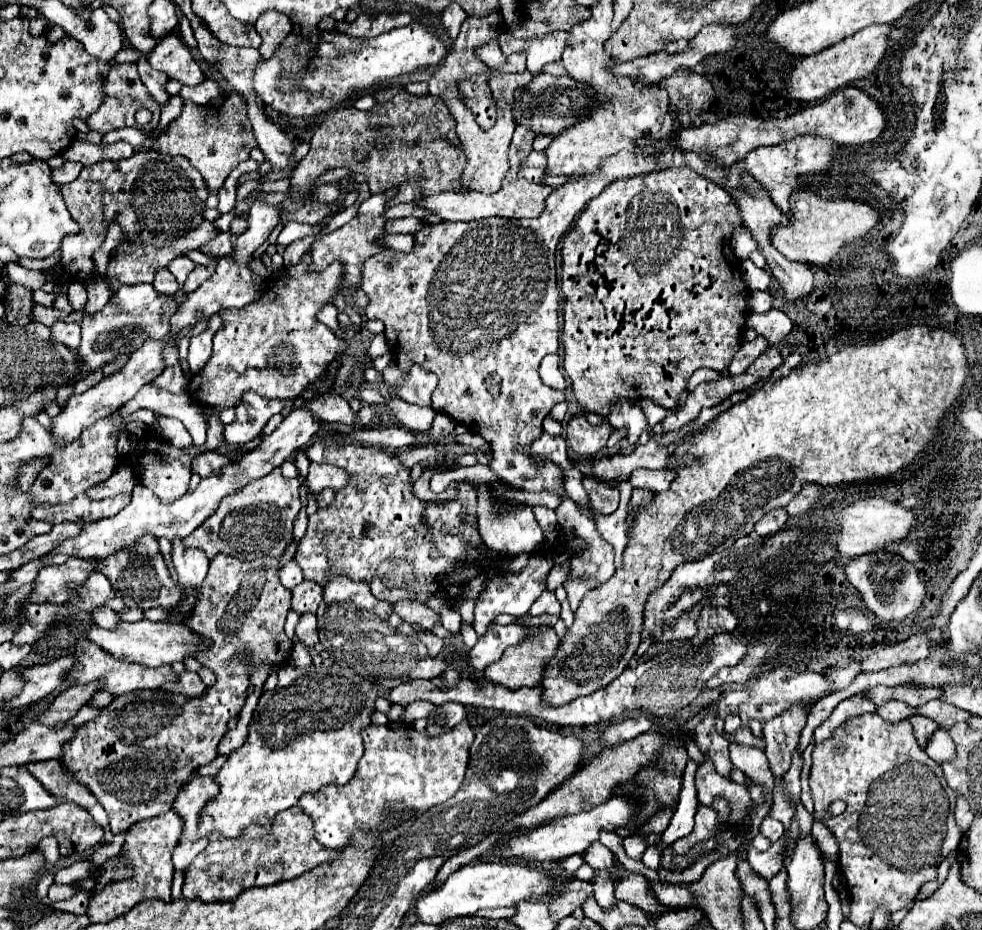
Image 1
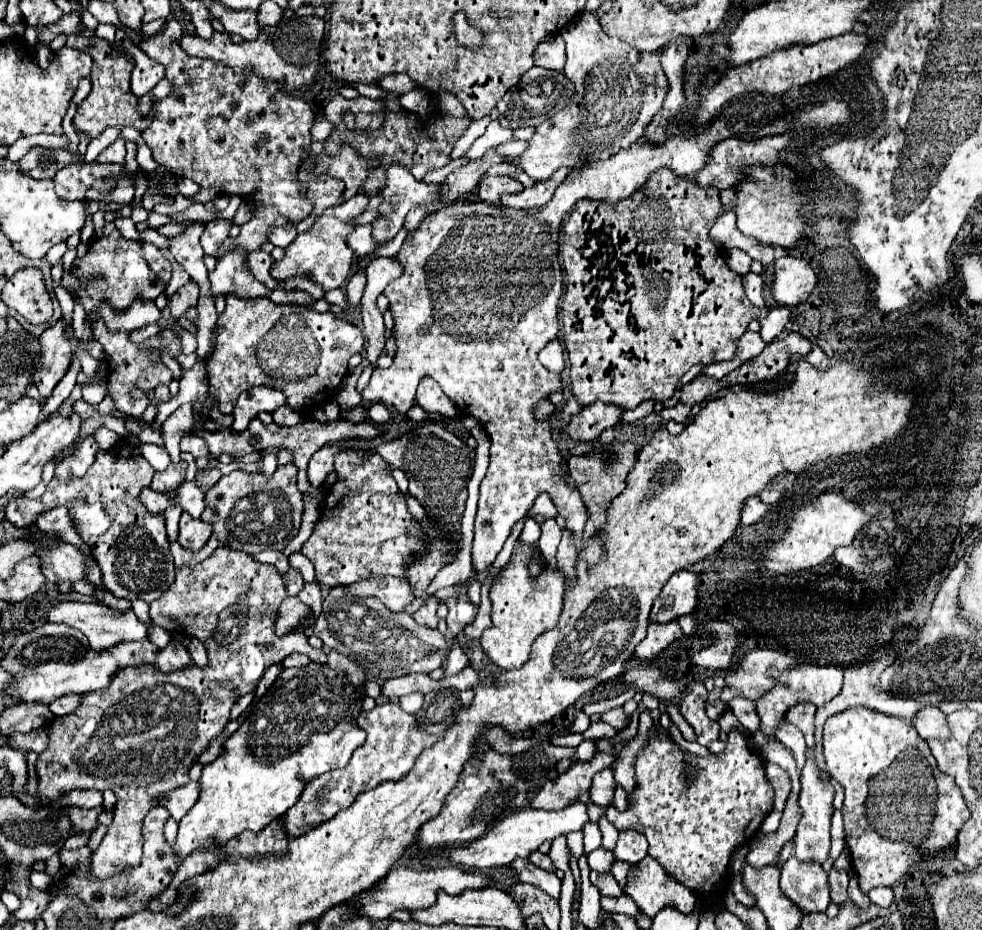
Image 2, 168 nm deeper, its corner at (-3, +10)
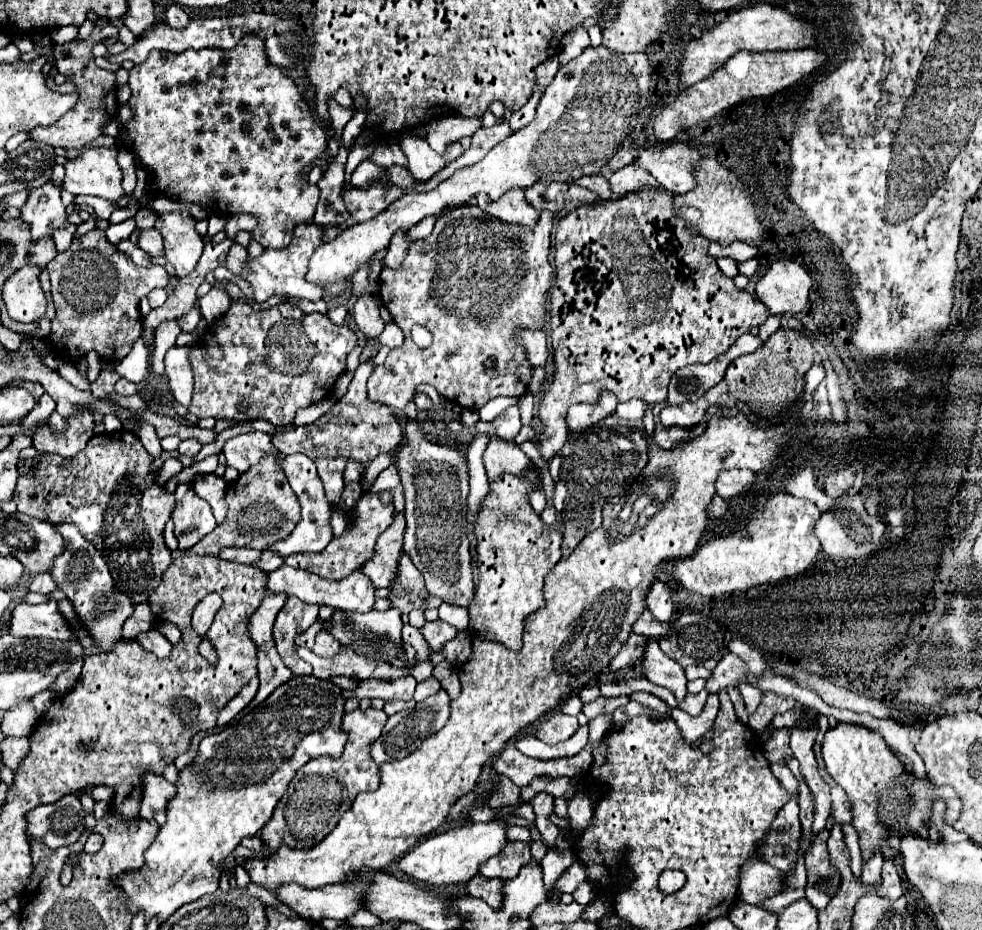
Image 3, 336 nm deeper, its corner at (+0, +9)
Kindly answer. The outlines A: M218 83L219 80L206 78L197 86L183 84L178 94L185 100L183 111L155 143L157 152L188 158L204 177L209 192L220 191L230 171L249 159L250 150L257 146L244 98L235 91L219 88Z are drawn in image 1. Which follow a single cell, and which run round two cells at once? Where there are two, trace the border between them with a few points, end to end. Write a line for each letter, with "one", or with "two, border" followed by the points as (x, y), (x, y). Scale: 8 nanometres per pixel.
A: two, border (222, 89), (219, 95), (202, 105), (188, 99), (185, 101)

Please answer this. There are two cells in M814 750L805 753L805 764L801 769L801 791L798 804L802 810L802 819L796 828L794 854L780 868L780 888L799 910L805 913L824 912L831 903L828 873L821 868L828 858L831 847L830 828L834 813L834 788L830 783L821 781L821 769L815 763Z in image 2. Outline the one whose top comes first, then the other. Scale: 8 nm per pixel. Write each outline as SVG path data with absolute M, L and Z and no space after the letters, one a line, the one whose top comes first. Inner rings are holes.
M814 750L805 753L805 764L801 769L801 791L798 804L802 810L802 819L796 828L794 837L794 857L804 862L823 862L828 858L831 847L830 828L831 818L834 813L833 795L834 788L830 783L821 781L821 769L815 763Z
M794 855L780 868L780 888L799 910L824 912L831 903L828 873L818 862L804 862Z

